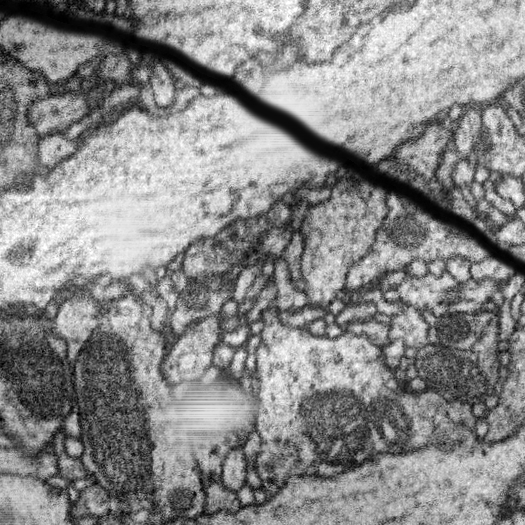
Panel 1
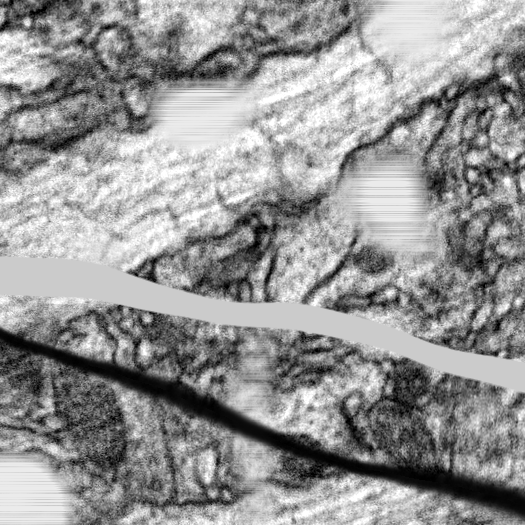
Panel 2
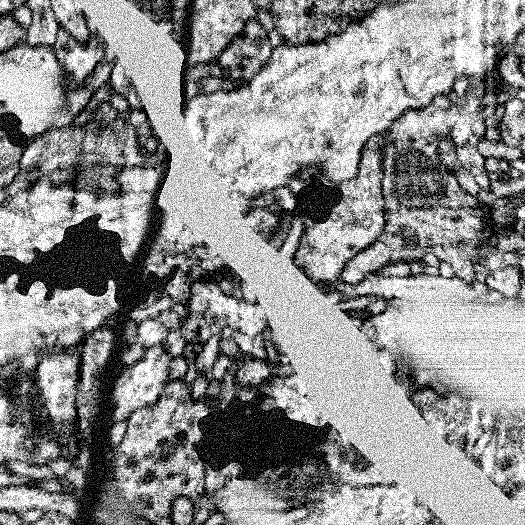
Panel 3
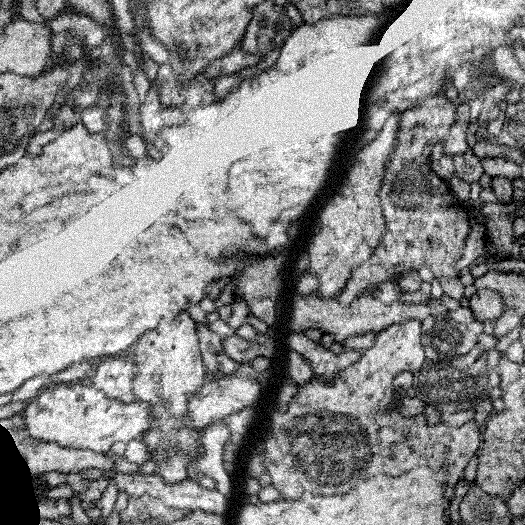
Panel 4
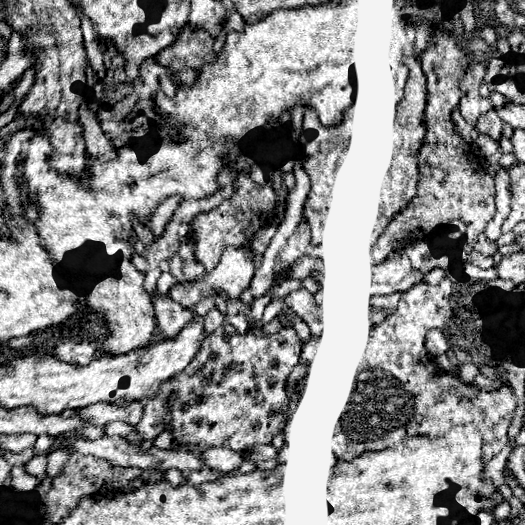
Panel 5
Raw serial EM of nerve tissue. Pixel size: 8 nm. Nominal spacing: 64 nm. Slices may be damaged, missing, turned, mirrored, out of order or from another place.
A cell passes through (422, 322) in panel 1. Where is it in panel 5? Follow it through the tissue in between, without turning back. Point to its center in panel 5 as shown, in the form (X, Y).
(388, 390)

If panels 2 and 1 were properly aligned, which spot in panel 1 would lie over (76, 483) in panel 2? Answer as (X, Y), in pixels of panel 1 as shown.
(104, 507)

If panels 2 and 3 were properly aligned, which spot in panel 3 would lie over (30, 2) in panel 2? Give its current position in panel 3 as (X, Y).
(51, 19)

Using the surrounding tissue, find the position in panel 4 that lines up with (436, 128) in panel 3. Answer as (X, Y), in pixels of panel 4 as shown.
(434, 130)

